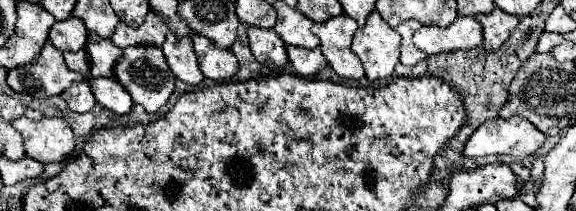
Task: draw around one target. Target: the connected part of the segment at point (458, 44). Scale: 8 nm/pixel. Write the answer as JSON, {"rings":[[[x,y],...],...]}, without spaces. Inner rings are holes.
{"rings":[[[458,16],[450,26],[422,26],[414,34],[414,44],[428,56],[450,50],[470,50],[482,44],[482,26],[472,16]]]}

